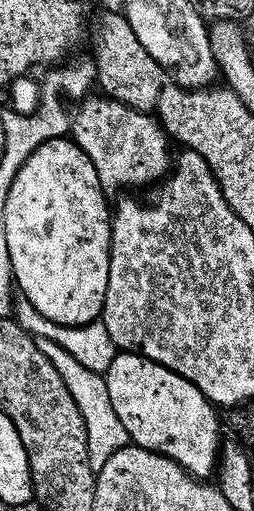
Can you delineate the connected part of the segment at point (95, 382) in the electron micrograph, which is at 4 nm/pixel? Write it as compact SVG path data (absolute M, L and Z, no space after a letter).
M36 336L34 345L56 367L62 381L65 382L65 386L68 387L69 392L73 396L74 402L77 403L77 408L80 410L82 418L85 419L90 466L96 472L99 471L113 453L126 447L129 442L128 432L113 411L112 403L109 400L106 379L102 375L79 364L67 350L49 338Z

